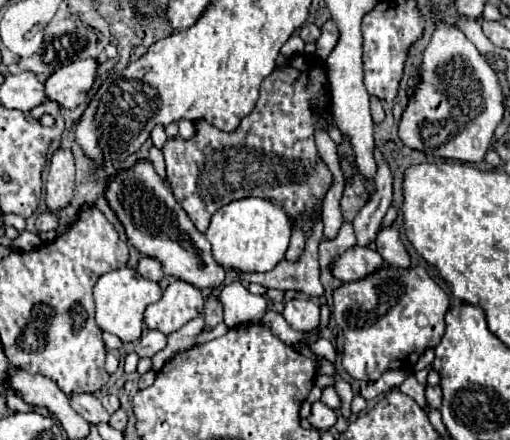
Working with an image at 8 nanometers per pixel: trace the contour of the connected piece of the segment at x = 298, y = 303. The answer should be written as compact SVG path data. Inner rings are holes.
M292 298L286 302L282 316L290 324L290 328L298 332L310 332L320 322L320 308L310 298Z

